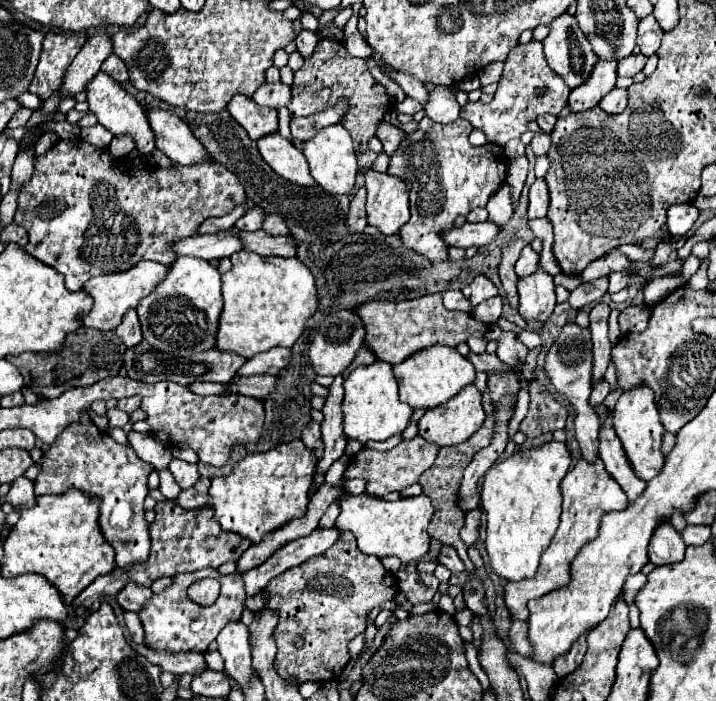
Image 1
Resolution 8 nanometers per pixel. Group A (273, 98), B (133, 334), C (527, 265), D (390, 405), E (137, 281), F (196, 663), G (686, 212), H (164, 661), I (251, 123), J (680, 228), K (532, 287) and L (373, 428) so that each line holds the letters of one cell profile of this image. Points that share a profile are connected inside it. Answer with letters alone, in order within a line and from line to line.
A
B
C
D L
E
F H
G J
I
K

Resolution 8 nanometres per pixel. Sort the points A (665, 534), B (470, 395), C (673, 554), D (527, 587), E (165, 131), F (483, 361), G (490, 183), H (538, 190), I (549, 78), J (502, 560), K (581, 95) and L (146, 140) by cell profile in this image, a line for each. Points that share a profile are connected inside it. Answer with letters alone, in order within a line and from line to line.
A C
B
D
E
F
G
H
I
J
K
L

